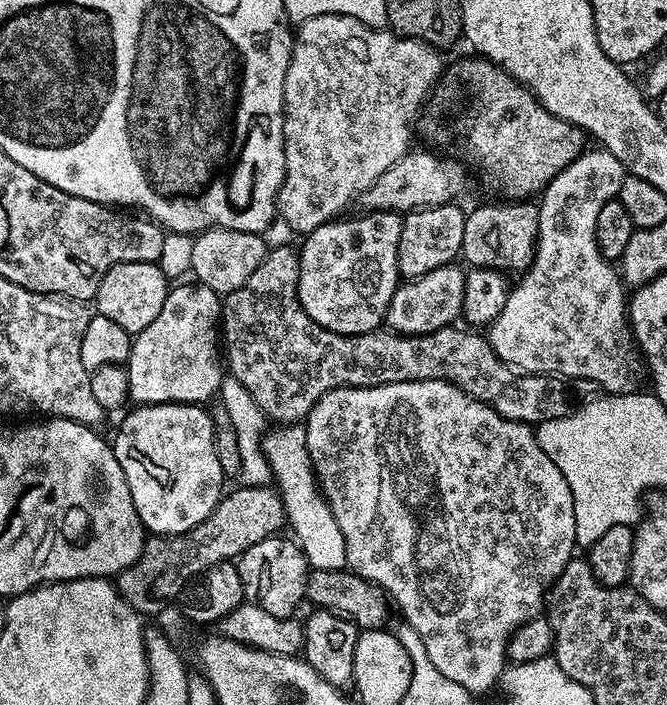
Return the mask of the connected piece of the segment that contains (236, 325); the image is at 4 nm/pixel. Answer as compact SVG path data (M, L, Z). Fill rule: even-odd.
M288 244L269 247L262 266L258 266L258 270L254 270L254 274L250 274L250 278L238 286L238 290L227 293L222 300L222 352L226 357L227 371L238 378L246 390L250 390L254 402L258 402L265 417L269 421L276 420L272 422L277 425L298 424L307 420L314 402L335 388L369 388L390 382L445 380L475 400L489 404L495 412L502 414L502 418L533 426L562 418L597 395L597 384L589 380L522 372L513 368L511 364L496 357L487 339L479 331L465 330L460 326L449 326L421 336L402 336L391 330L343 336L326 330L318 326L318 322L314 322L306 310L302 310L302 302L298 298L299 269L300 254L295 247L291 248Z

